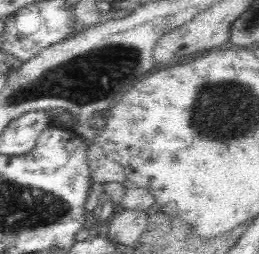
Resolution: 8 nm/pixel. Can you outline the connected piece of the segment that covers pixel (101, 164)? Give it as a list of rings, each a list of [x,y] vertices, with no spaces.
[[[96,144],[88,146],[88,167],[91,183],[121,183],[126,184],[126,174],[122,165],[112,161],[104,155],[104,152]]]

